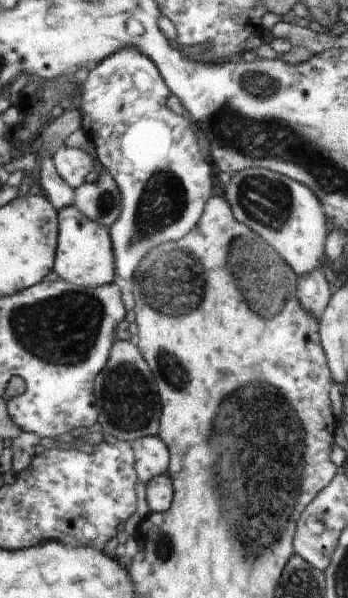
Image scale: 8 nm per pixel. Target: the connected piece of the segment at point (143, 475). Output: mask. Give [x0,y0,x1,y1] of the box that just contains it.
[130,435,170,485]

